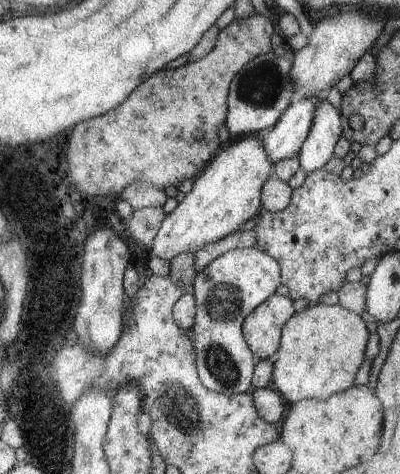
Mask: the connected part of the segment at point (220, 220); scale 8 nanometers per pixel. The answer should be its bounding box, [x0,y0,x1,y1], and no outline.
[152,135,273,262]

